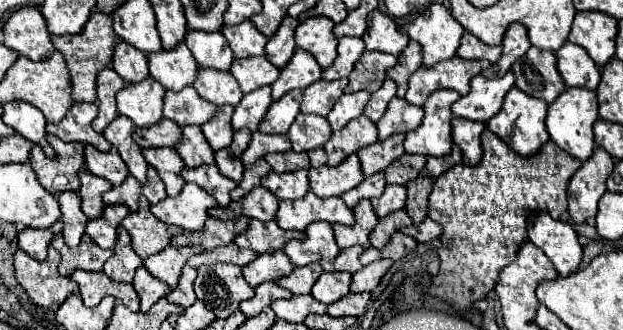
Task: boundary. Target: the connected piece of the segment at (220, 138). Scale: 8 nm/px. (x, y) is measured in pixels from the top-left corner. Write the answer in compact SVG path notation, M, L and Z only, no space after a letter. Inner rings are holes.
M220 106L216 110L216 114L212 116L212 120L208 120L202 126L202 132L204 132L206 140L214 150L222 150L222 148L232 144L232 134L234 134L232 124L230 124L232 112L234 112L232 106Z

